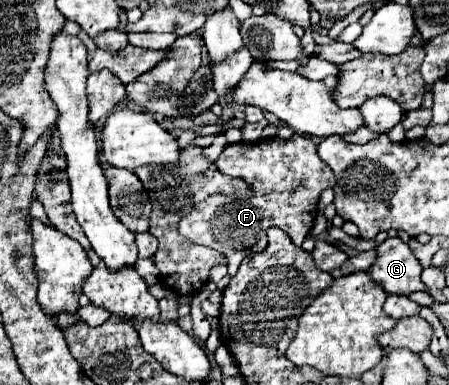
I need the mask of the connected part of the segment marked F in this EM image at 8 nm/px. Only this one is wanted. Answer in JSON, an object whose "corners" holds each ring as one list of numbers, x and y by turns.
{"corners":[[292,135,290,139,262,139,256,143,236,143,226,145,226,149,216,159,220,173,230,177,240,177,248,183,250,193,244,197,230,195,210,195,200,201,182,221,180,233,192,243,216,249,228,259,228,275,234,277,240,263,252,253,264,251,268,245,266,231,270,227,280,227,294,245,302,245,318,213,318,197,324,189,334,187,336,179,332,169,320,161,316,153,318,145,312,137]]}

